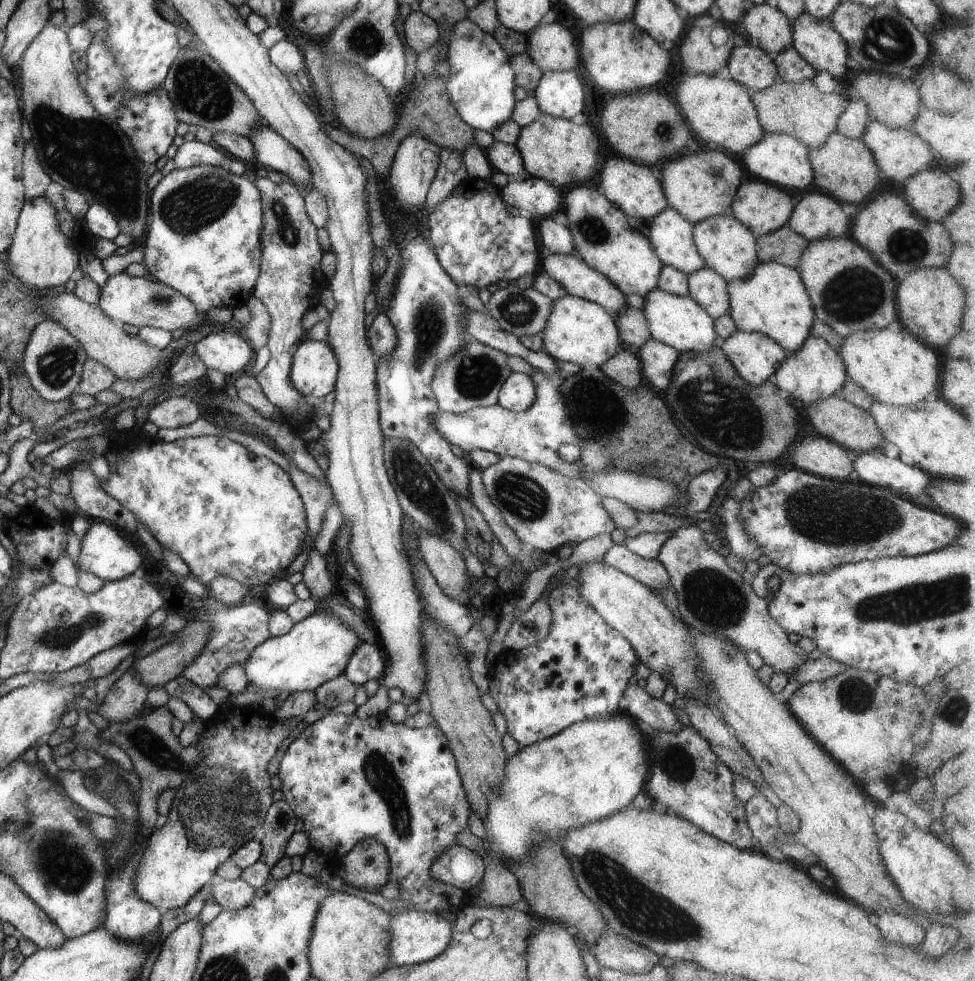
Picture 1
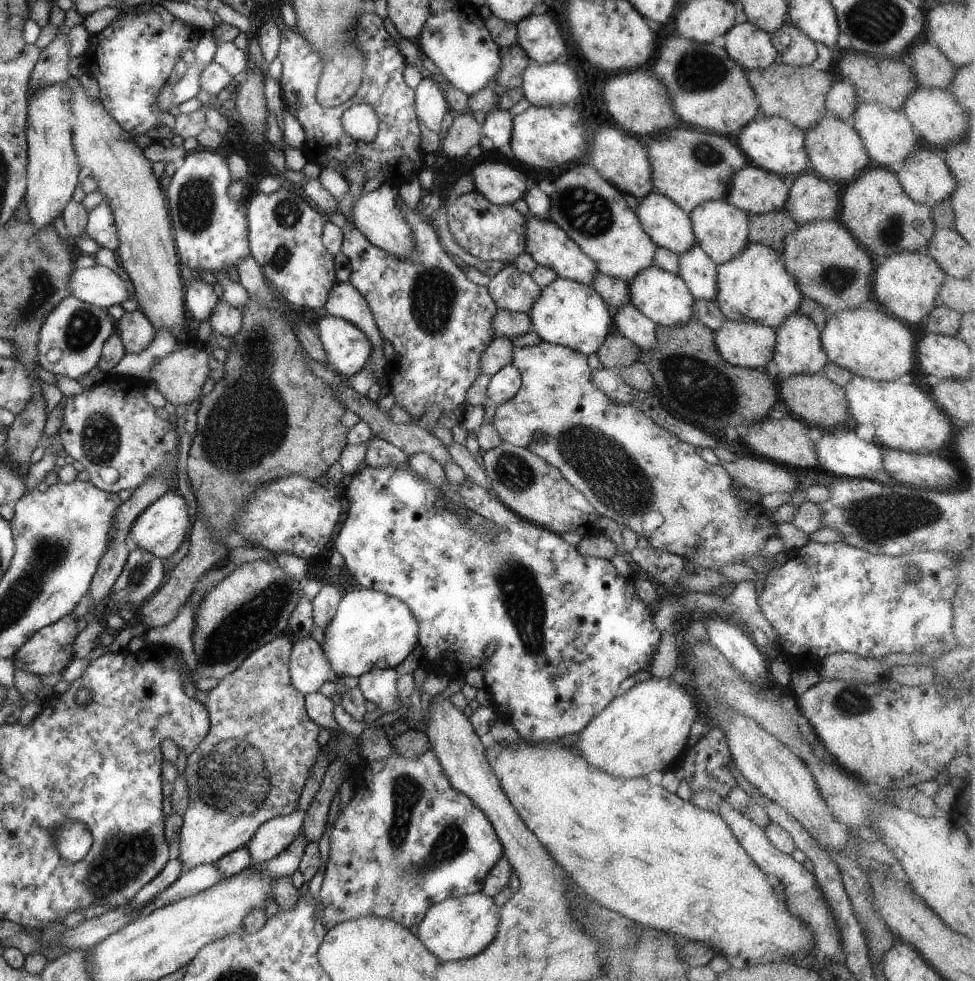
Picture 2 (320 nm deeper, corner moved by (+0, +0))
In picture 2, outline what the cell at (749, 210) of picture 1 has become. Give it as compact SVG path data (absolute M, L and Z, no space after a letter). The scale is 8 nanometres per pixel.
M746 164L731 176L726 199L748 216L766 214L785 208L789 187L784 177Z

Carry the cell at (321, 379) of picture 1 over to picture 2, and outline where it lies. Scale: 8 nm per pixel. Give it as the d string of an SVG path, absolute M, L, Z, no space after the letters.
M328 315L314 322L328 357L328 368L349 381L370 361L372 343L360 327L340 315Z

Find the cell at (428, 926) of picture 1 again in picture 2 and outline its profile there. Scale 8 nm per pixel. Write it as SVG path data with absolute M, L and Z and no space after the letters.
M484 891L449 898L431 906L418 925L416 936L440 962L462 960L480 954L495 938L499 929L499 904Z

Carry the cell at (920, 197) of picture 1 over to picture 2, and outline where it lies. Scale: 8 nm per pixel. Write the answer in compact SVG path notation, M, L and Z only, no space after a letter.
M929 147L918 148L895 171L904 192L917 203L933 207L937 202L948 200L957 187L957 180L944 162L941 154L934 153Z

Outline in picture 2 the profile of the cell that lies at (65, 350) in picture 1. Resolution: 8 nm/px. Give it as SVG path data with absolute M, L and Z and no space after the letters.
M68 296L48 314L39 332L38 364L56 374L77 380L99 364L106 340L116 332L116 320L103 309L76 297Z

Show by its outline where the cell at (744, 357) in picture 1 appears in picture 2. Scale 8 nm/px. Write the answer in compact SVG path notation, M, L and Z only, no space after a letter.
M725 319L722 326L713 332L713 344L719 355L730 364L745 369L764 368L773 360L776 333L772 327L752 321L733 321Z

